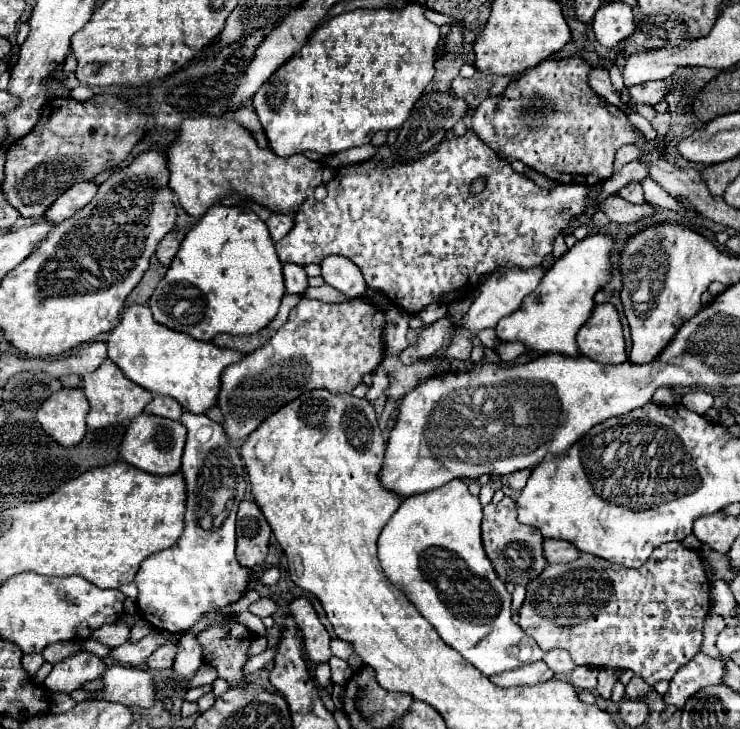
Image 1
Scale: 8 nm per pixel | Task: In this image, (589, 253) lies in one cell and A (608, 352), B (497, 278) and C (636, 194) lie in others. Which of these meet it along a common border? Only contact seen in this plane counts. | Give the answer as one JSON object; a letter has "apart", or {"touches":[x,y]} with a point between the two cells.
{"A":{"touches":[579,329]},"B":{"touches":[515,310]},"C":"apart"}

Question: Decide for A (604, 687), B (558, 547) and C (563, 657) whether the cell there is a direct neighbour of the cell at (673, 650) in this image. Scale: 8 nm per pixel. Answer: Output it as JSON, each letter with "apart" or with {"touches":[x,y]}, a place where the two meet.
{"A":{"touches":[610,667]},"B":{"touches":[564,562]},"C":{"touches":[566,650]}}

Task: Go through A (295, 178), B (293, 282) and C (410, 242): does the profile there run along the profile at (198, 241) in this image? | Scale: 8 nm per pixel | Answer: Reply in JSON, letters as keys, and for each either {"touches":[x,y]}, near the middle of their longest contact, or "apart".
{"A":{"touches":[207,209]},"B":{"touches":[283,279]},"C":{"touches":[277,254]}}

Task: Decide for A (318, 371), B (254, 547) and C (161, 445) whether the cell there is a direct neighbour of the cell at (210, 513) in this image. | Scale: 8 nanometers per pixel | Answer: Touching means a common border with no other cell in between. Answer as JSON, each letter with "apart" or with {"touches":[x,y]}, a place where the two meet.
{"A":{"touches":[227,435]},"B":{"touches":[236,539]},"C":{"touches":[185,443]}}

